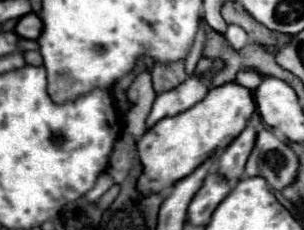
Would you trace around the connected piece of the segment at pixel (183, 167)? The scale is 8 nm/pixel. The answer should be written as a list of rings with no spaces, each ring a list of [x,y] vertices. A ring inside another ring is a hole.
[[[231,82],[219,88],[211,88],[201,102],[183,114],[159,120],[137,140],[139,162],[143,168],[137,178],[137,192],[143,196],[159,194],[173,186],[177,180],[189,176],[201,162],[217,154],[217,150],[225,150],[247,126],[247,120],[253,112],[255,102],[251,92]]]

